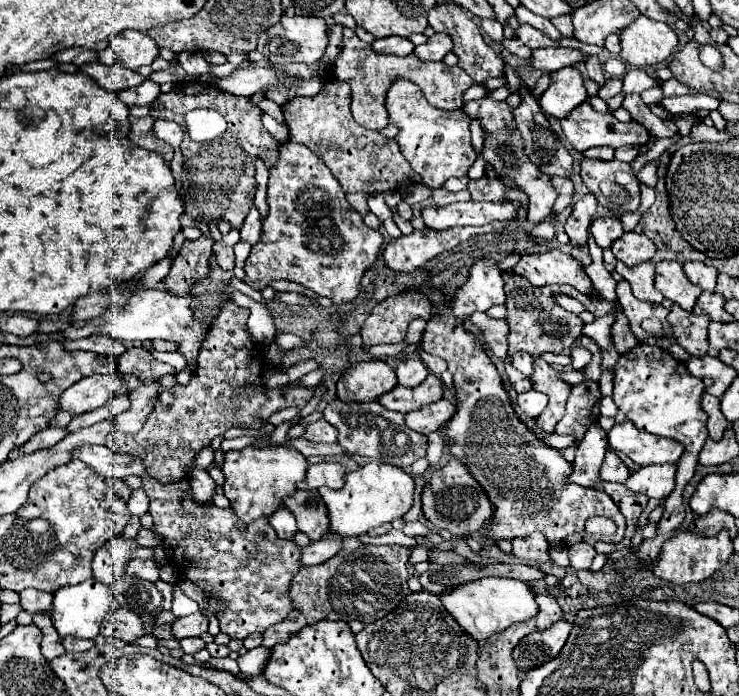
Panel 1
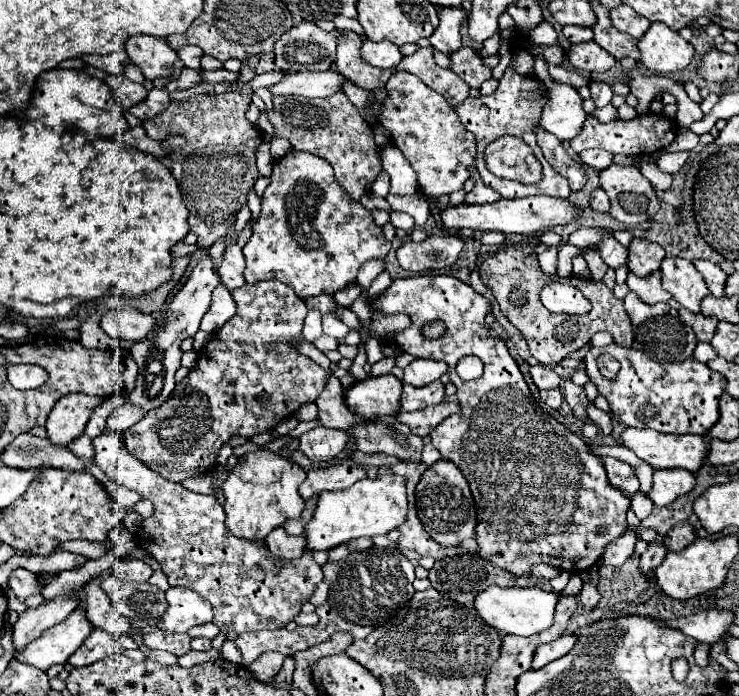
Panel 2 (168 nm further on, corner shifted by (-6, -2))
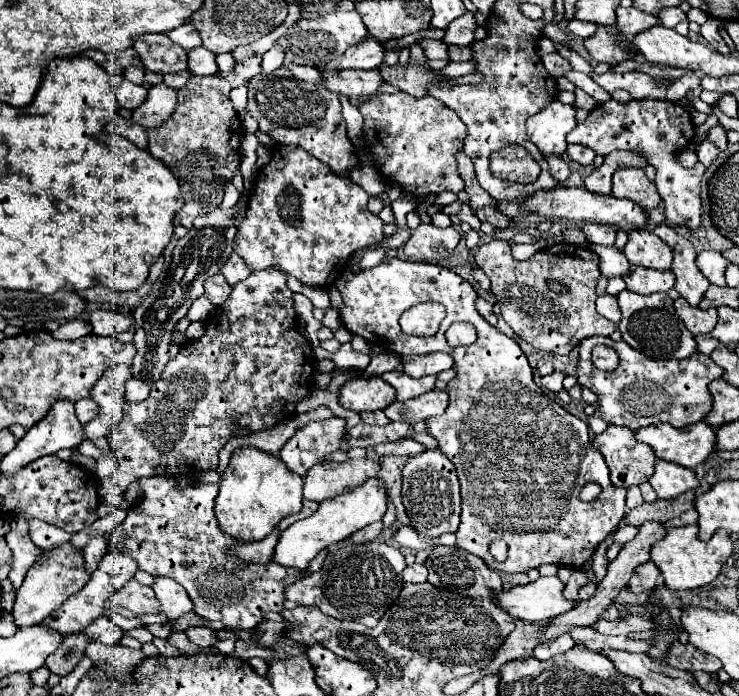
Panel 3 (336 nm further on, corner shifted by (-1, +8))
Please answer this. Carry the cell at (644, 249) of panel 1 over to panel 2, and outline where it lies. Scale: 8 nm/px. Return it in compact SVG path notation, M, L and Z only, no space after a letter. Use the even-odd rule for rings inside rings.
M633 238L629 246L629 270L637 276L649 276L661 268L665 250L645 238Z

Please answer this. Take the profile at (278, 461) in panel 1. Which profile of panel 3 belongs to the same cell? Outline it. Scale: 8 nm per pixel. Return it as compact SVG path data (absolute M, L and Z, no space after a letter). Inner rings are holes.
M244 446L232 452L230 464L222 474L220 492L216 496L216 518L220 528L242 542L266 538L282 518L302 510L302 478L294 474L278 456Z

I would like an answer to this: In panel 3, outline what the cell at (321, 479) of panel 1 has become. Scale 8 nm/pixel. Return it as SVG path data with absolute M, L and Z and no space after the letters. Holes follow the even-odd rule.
M370 458L346 462L320 462L314 464L310 472L306 472L302 494L308 500L322 502L344 492L346 488L362 484L366 478L376 476L378 470L380 464Z

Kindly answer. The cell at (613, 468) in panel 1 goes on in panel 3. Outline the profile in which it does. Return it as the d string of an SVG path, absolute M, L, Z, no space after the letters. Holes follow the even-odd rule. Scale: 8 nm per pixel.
M608 426L592 442L604 456L610 468L610 480L614 486L638 486L646 482L654 472L656 456L646 444L636 442L634 432L622 426Z

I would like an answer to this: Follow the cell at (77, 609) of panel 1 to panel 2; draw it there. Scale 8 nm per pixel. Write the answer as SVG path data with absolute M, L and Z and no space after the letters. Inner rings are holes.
M77 608L61 624L45 630L41 638L29 642L23 652L15 652L15 660L47 672L53 664L65 664L91 630L93 626L87 620L85 612Z

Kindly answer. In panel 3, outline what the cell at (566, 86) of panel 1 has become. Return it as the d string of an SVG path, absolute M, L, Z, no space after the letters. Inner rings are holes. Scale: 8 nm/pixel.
M552 100L544 110L530 116L526 122L528 138L538 146L542 156L562 156L566 150L566 136L576 126L576 110L570 104Z

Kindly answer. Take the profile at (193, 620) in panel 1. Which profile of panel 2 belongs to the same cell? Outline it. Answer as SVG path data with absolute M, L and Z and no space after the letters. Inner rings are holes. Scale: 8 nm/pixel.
M170 587L167 590L167 610L155 624L165 632L187 632L193 626L213 620L213 610L193 590L181 587Z

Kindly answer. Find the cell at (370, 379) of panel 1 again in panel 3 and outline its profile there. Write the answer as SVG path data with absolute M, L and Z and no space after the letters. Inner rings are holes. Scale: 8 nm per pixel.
M380 376L354 378L340 388L340 404L354 412L384 410L396 400L396 390Z

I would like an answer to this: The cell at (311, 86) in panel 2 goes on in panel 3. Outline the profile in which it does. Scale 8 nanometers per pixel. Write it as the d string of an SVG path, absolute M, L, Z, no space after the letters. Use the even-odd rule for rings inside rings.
M320 70L324 88L350 96L350 94L376 94L384 82L376 70Z

